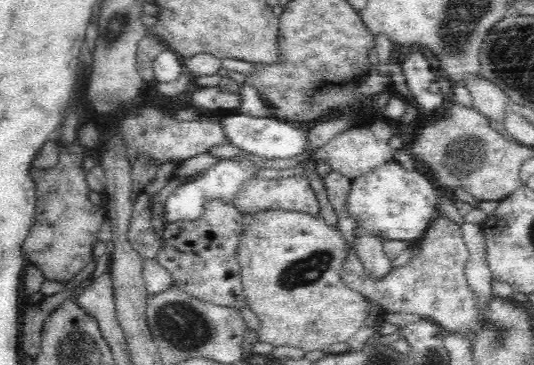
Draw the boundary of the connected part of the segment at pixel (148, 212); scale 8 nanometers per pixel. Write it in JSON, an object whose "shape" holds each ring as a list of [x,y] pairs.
{"shape":[[[140,191],[138,199],[134,201],[134,215],[130,221],[128,239],[130,239],[132,247],[140,253],[142,259],[156,259],[160,253],[160,247],[164,243],[162,233],[156,233],[154,223],[150,223],[152,217],[154,217],[154,213],[152,213],[150,195]]]}

